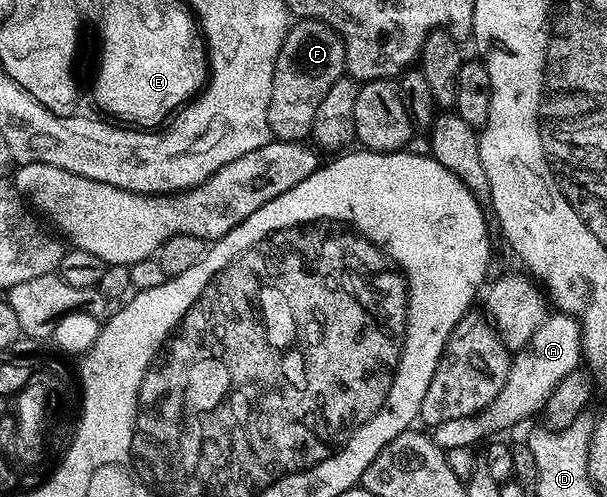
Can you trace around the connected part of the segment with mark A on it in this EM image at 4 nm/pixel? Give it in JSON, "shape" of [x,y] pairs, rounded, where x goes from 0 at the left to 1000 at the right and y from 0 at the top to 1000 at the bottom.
{"shape":[[[923,626],[903,634],[901,642],[891,648],[891,656],[885,656],[868,694],[847,710],[842,742],[832,761],[832,777],[825,777],[825,793],[812,801],[807,819],[779,837],[740,841],[740,849],[715,855],[707,869],[710,885],[731,905],[776,901],[787,885],[801,887],[809,881],[801,877],[829,869],[834,861],[871,843],[880,829],[890,831],[900,819],[901,805],[924,769],[924,761],[949,746],[960,722],[960,658],[952,642]]]}

